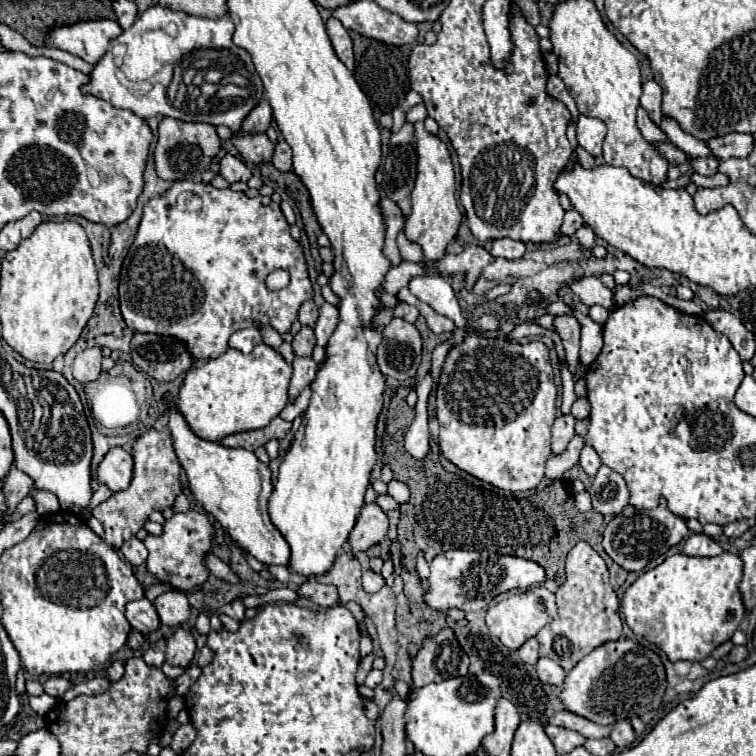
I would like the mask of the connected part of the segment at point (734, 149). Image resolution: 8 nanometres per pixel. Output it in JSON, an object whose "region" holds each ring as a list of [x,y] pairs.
{"region":[[[727,134],[723,138],[713,138],[707,142],[707,146],[711,148],[711,152],[719,158],[719,160],[727,160],[727,158],[747,158],[749,150],[753,150],[753,136],[751,134]]]}

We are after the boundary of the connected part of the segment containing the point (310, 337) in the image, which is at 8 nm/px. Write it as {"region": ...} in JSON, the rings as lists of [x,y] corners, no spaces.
{"region":[[[303,326],[303,330],[293,338],[291,346],[293,346],[293,350],[295,350],[297,356],[303,356],[303,358],[311,356],[311,352],[315,348],[315,334],[313,334],[313,330],[307,328],[307,326]]]}

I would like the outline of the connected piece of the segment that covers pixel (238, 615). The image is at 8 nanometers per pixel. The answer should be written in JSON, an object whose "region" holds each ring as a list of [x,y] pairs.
{"region":[[[237,598],[237,600],[233,600],[233,602],[229,602],[229,604],[223,606],[223,614],[231,616],[231,618],[235,618],[235,620],[243,620],[243,616],[245,616],[245,606],[243,606],[241,600]]]}

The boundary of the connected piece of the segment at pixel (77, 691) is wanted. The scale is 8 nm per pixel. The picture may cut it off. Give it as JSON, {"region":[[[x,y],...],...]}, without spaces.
{"region":[[[98,675],[86,682],[73,686],[73,688],[69,689],[64,694],[63,698],[60,699],[59,701],[67,702],[81,694],[84,694],[84,695],[101,694],[106,692],[110,686],[111,686],[111,683],[106,677]]]}

